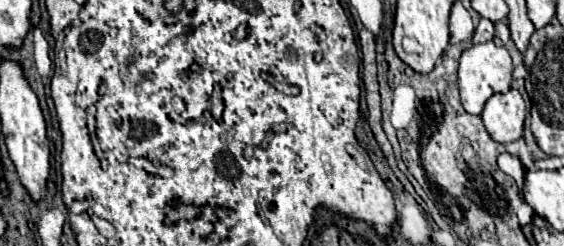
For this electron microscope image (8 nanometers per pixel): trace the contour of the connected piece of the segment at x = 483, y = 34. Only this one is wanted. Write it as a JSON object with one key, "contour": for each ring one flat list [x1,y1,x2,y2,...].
{"contour":[[482,18,480,24,476,26,474,34,472,34,472,42,474,42,474,44,482,44,482,42,488,42,488,40,492,40,492,38,494,38,494,24,492,24,490,20]]}

